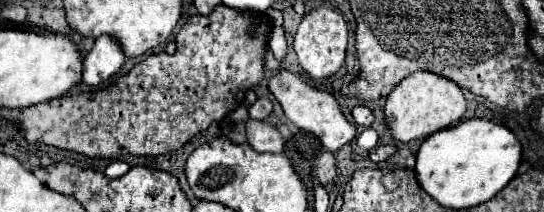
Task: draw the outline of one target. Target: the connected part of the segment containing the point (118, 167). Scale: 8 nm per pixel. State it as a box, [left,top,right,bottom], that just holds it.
[105,160,131,178]

